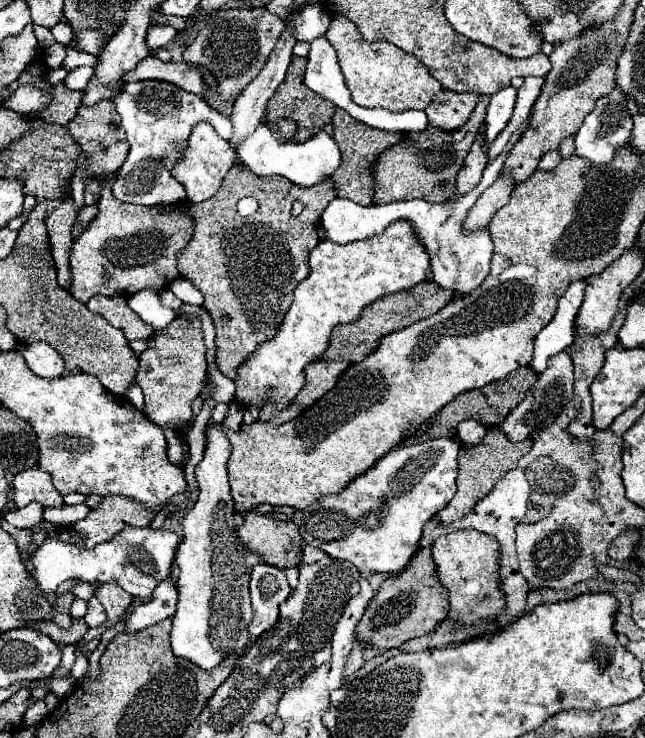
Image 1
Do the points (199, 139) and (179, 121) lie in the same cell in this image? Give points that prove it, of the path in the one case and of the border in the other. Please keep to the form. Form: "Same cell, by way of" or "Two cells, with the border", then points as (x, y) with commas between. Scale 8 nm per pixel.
Two cells, with the border (180, 159), (181, 149), (185, 148), (190, 132), (193, 132), (196, 124), (203, 121), (210, 123), (214, 130), (227, 140)

